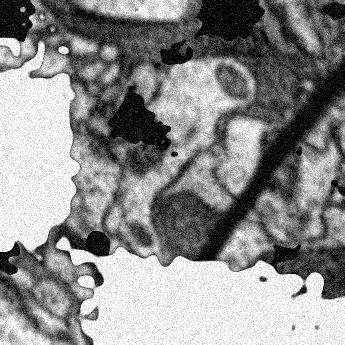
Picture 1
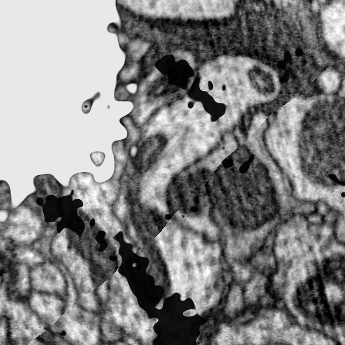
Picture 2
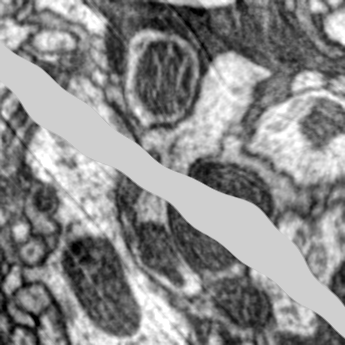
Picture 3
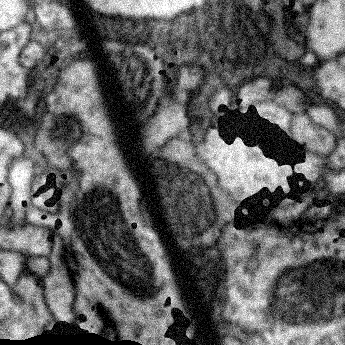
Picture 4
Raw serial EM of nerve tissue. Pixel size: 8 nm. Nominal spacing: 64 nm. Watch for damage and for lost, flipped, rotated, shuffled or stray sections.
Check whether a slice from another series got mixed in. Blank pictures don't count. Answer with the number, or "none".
none

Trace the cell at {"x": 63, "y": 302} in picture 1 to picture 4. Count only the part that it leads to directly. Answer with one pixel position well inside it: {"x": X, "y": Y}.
{"x": 30, "y": 240}

